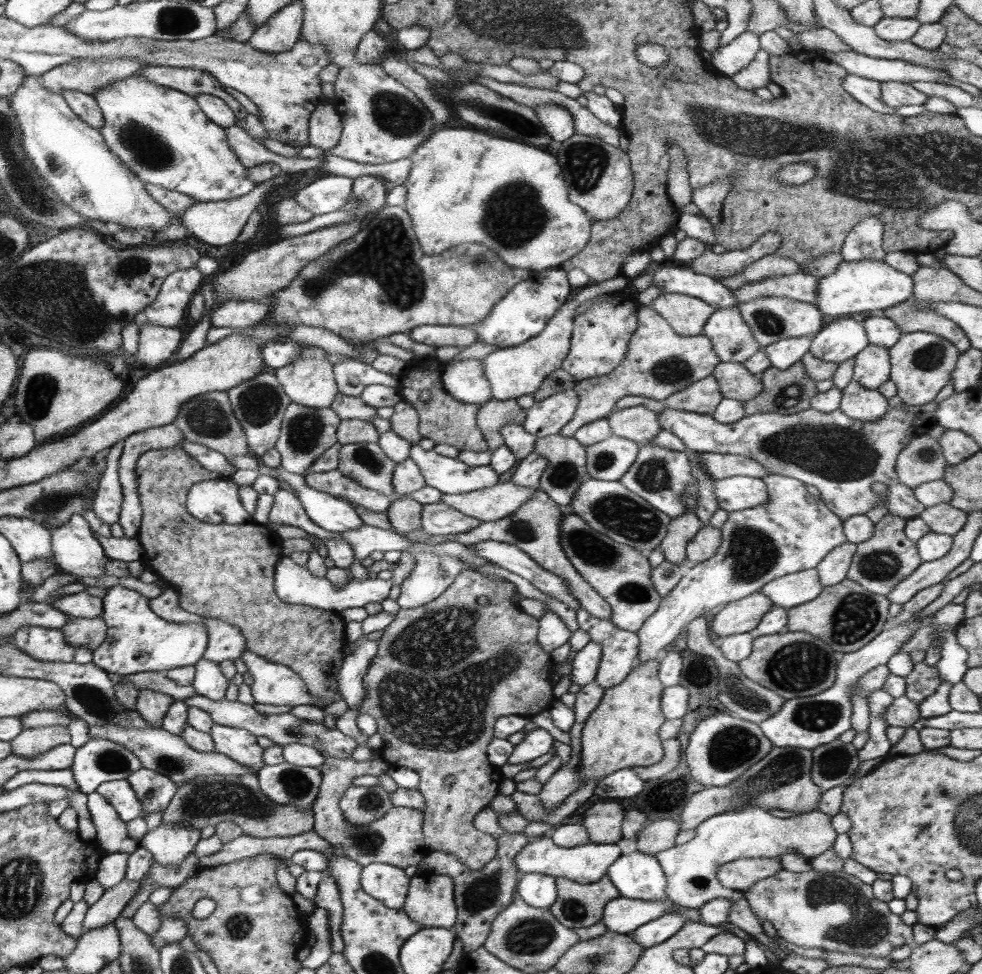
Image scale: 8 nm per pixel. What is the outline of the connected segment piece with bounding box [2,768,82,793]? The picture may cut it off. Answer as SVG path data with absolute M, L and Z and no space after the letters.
M71 768L65 770L22 770L6 780L2 785L6 791L16 789L26 784L39 783L52 786L66 787L70 792L81 792L74 781L74 772Z

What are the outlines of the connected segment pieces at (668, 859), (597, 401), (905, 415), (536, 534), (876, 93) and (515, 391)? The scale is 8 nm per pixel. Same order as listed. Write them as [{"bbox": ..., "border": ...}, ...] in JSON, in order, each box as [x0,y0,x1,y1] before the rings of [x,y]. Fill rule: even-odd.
[{"bbox":[655,805,853,909],"border":[[[746,805],[738,810],[716,814],[696,828],[696,836],[684,844],[674,844],[662,852],[655,854],[657,861],[661,864],[662,870],[667,878],[666,896],[668,900],[680,907],[690,909],[700,909],[704,904],[715,899],[727,899],[728,901],[738,901],[743,898],[740,891],[732,891],[724,888],[717,879],[721,864],[740,858],[781,858],[785,852],[797,852],[806,858],[816,858],[819,854],[834,849],[834,852],[843,860],[850,858],[853,851],[851,841],[846,833],[837,834],[831,827],[831,817],[822,812],[802,813],[792,816],[792,818],[776,818],[768,811],[754,805]]]},{"bbox":[559,306,720,436],"border":[[[652,306],[640,307],[637,330],[630,340],[628,353],[612,372],[577,381],[573,388],[579,396],[576,415],[559,433],[562,436],[574,436],[581,426],[608,418],[624,396],[646,396],[657,401],[666,400],[670,394],[684,390],[693,382],[712,375],[720,361],[705,335],[679,336]]]},{"bbox":[658,401,936,520],"border":[[[933,401],[920,407],[908,405],[906,410],[890,407],[888,414],[882,416],[882,420],[870,422],[852,420],[840,410],[824,413],[810,408],[792,415],[780,415],[774,412],[757,413],[730,424],[722,424],[711,415],[666,408],[658,415],[658,422],[662,429],[673,432],[680,438],[689,450],[747,456],[757,460],[769,474],[790,476],[806,485],[816,486],[821,501],[842,520],[855,514],[864,515],[874,505],[884,505],[891,515],[909,519],[918,517],[925,506],[914,496],[913,488],[898,480],[895,464],[900,451],[914,437],[926,435],[929,428],[936,424],[934,413],[936,413],[936,403]],[[874,483],[884,483],[889,490],[887,496],[875,494],[871,489]]]},{"bbox":[453,488,612,620],"border":[[[541,488],[535,491],[516,512],[500,520],[481,522],[476,528],[468,532],[453,534],[453,541],[460,544],[474,544],[484,541],[507,542],[518,546],[528,557],[536,561],[542,568],[557,574],[560,578],[567,580],[571,596],[579,600],[582,609],[587,610],[592,616],[608,620],[612,614],[612,607],[592,588],[586,580],[578,574],[572,566],[560,542],[560,523],[562,522],[565,509],[554,502]]]},{"bbox":[842,74,895,114],"border":[[[848,74],[843,80],[842,86],[856,100],[865,104],[874,112],[882,114],[894,114],[895,108],[884,104],[881,99],[881,82],[874,79],[864,78],[862,76]]]},{"bbox":[482,274,631,401],"border":[[[622,274],[615,278],[603,281],[592,282],[584,289],[576,290],[570,300],[562,304],[556,314],[550,318],[544,330],[538,336],[534,336],[526,343],[514,347],[498,348],[495,352],[482,359],[482,364],[486,373],[486,378],[491,384],[491,393],[494,400],[506,401],[517,399],[524,394],[533,395],[542,381],[556,369],[560,369],[563,360],[566,358],[572,344],[573,321],[576,316],[576,308],[592,298],[605,295],[615,291],[624,291],[631,280]]]}]

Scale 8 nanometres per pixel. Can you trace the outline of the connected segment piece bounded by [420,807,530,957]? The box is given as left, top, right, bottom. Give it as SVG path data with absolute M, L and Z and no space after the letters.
M489 807L476 814L474 827L484 834L491 835L498 843L496 856L481 869L471 869L462 864L456 855L442 851L430 851L420 862L420 864L426 865L426 873L440 872L442 875L451 876L453 880L457 919L451 930L463 942L465 957L470 955L473 950L483 946L496 915L512 904L521 875L515 865L515 856L530 842L523 833L503 830L498 823L498 815Z

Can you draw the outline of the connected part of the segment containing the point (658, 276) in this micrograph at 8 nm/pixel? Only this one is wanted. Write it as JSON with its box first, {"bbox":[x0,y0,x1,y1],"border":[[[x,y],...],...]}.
{"bbox":[650,263,739,310],"border":[[[676,263],[673,268],[661,265],[660,269],[654,271],[650,286],[658,287],[662,294],[671,292],[692,296],[710,304],[714,310],[739,306],[734,289],[724,286],[706,274],[698,274],[694,270],[688,270],[679,263]]]}

